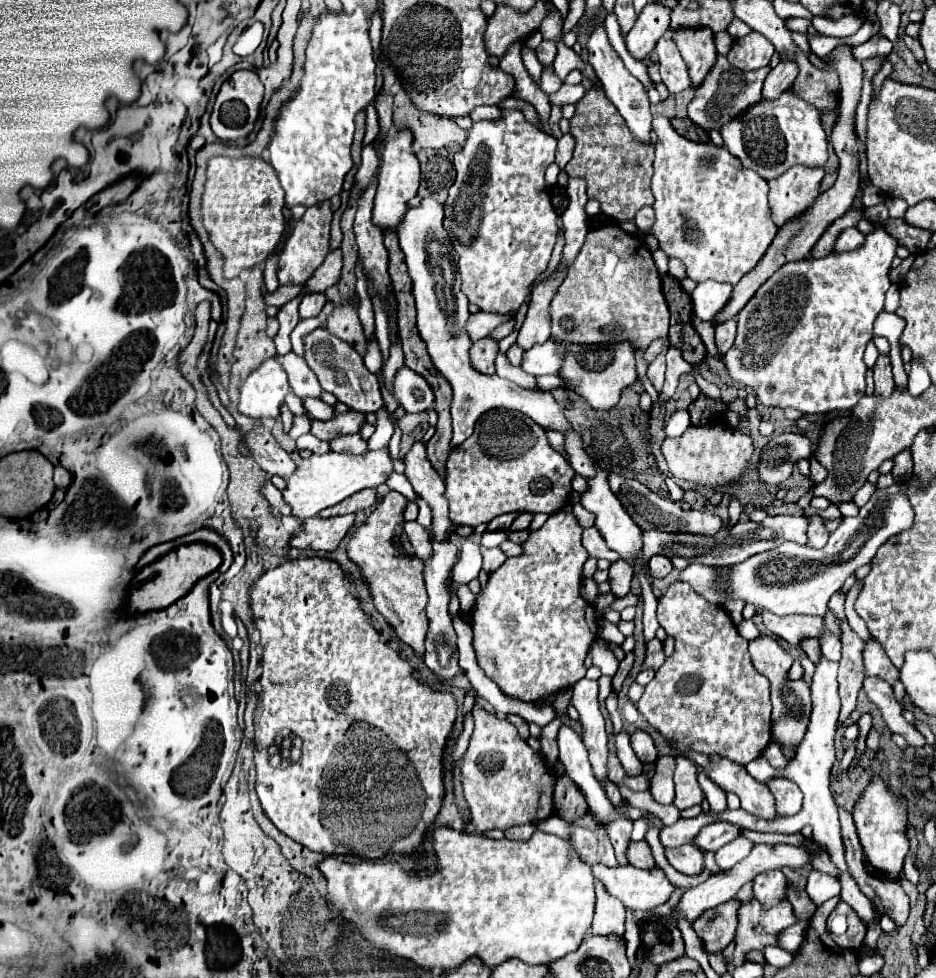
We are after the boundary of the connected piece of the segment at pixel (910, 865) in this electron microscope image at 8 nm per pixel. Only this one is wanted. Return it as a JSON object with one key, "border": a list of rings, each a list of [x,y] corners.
{"border":[[[912,826],[907,827],[907,836],[910,841],[909,851],[904,860],[905,876],[913,884],[919,883],[919,871],[914,863],[914,856],[918,850],[918,842],[916,838],[916,830]]]}

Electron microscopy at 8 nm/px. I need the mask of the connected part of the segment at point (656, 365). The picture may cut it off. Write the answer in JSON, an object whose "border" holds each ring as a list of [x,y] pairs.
{"border":[[[662,353],[662,355],[658,355],[656,361],[648,367],[648,379],[650,379],[650,383],[654,385],[654,389],[656,389],[658,393],[662,391],[662,385],[664,385],[664,369],[666,369],[666,365],[664,365],[664,353]]]}

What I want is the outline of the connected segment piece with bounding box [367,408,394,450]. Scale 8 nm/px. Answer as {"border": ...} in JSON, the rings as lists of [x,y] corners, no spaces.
{"border":[[[382,408],[375,412],[376,430],[372,437],[367,441],[368,448],[372,450],[382,449],[389,447],[389,441],[394,432],[393,425],[390,421],[389,414],[386,409]]]}

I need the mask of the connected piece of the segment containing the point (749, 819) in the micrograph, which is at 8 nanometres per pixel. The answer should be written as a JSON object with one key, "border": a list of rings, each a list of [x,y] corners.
{"border":[[[822,657],[820,663],[816,665],[816,673],[814,673],[812,685],[810,685],[812,703],[814,703],[812,717],[810,717],[810,725],[808,725],[808,731],[806,731],[804,741],[800,743],[800,747],[798,747],[798,751],[796,751],[796,757],[788,763],[788,767],[786,767],[786,769],[774,769],[766,759],[761,756],[745,766],[748,773],[759,782],[764,782],[776,776],[792,779],[798,787],[802,787],[804,803],[802,803],[802,811],[800,811],[800,813],[796,813],[794,817],[782,817],[782,819],[776,819],[776,821],[760,821],[758,817],[752,817],[752,815],[746,813],[744,809],[736,809],[736,811],[726,809],[724,813],[718,813],[716,817],[708,817],[708,815],[702,813],[702,815],[698,815],[696,819],[678,819],[674,825],[664,827],[664,829],[660,831],[660,841],[662,841],[662,845],[666,845],[666,847],[680,847],[680,845],[684,845],[684,843],[690,843],[704,825],[708,825],[708,823],[712,823],[712,821],[718,821],[718,819],[728,819],[728,821],[732,821],[732,823],[736,823],[736,825],[742,825],[742,829],[748,827],[748,829],[764,831],[764,833],[798,833],[800,827],[812,825],[812,827],[814,827],[814,841],[828,847],[830,859],[834,861],[834,865],[836,865],[838,871],[840,871],[842,901],[846,901],[846,903],[860,915],[862,921],[870,923],[872,917],[874,917],[872,905],[870,905],[870,899],[860,891],[860,887],[856,885],[856,881],[854,881],[854,879],[850,877],[850,873],[848,873],[848,867],[846,867],[846,861],[844,861],[844,845],[842,845],[842,837],[840,837],[838,811],[836,811],[836,803],[834,803],[834,797],[832,797],[832,791],[830,791],[830,771],[832,771],[832,765],[834,765],[834,733],[836,733],[838,715],[840,715],[840,697],[838,697],[838,691],[836,691],[836,687],[838,687],[836,673],[838,673],[838,663],[832,663],[832,661],[828,661],[826,657]]]}

